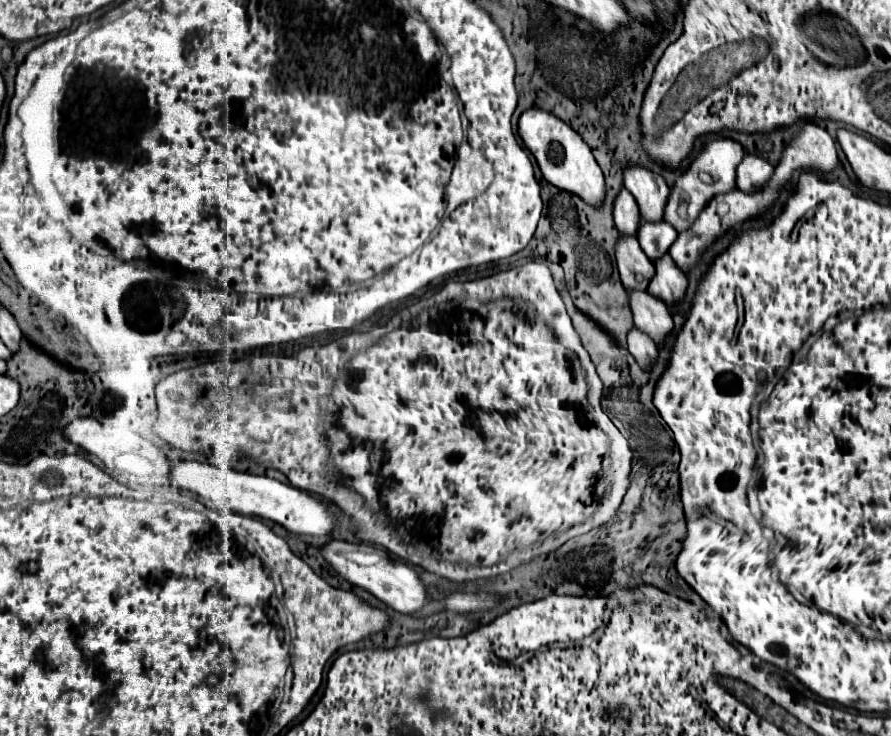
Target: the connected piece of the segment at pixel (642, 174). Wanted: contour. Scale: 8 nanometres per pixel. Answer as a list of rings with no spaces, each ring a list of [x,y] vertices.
[[[625,166],[623,184],[635,196],[641,216],[647,216],[647,220],[659,220],[663,216],[669,186],[661,174],[649,172],[643,166]]]

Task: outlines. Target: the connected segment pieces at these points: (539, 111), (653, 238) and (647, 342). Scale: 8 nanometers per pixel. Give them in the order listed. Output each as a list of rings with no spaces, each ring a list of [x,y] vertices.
[[[529,108],[519,118],[519,136],[537,158],[545,180],[561,190],[581,196],[587,204],[601,204],[605,198],[605,182],[599,164],[595,162],[587,142],[561,118],[543,108]]]
[[[641,218],[639,222],[639,230],[637,230],[637,240],[643,248],[643,252],[647,252],[647,256],[651,260],[655,260],[655,256],[659,256],[659,252],[667,252],[671,246],[671,240],[675,240],[677,230],[665,222],[647,222],[645,218]]]
[[[633,326],[627,334],[627,350],[631,350],[635,360],[639,360],[643,364],[643,368],[651,368],[653,360],[657,358],[655,342],[637,326]]]

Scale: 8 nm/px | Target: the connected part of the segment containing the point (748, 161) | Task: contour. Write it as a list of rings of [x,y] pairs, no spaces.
[[[745,152],[743,160],[737,166],[737,186],[743,188],[743,192],[755,192],[755,188],[761,188],[767,182],[767,176],[771,176],[773,166],[769,160],[765,160],[759,154]]]

